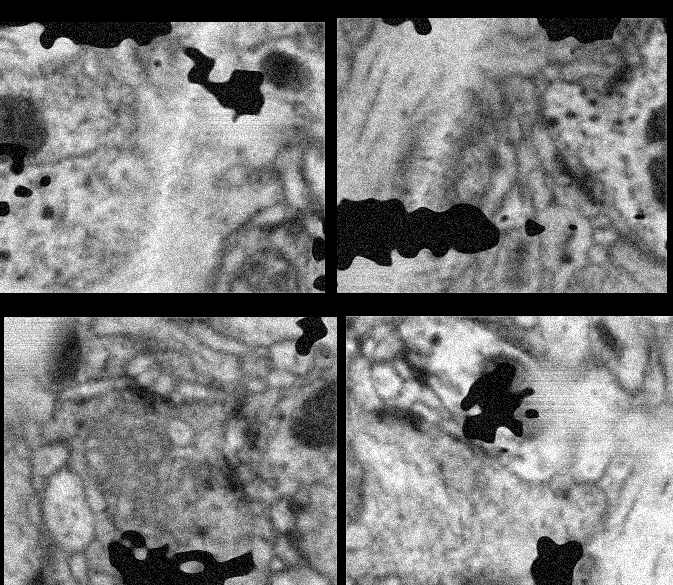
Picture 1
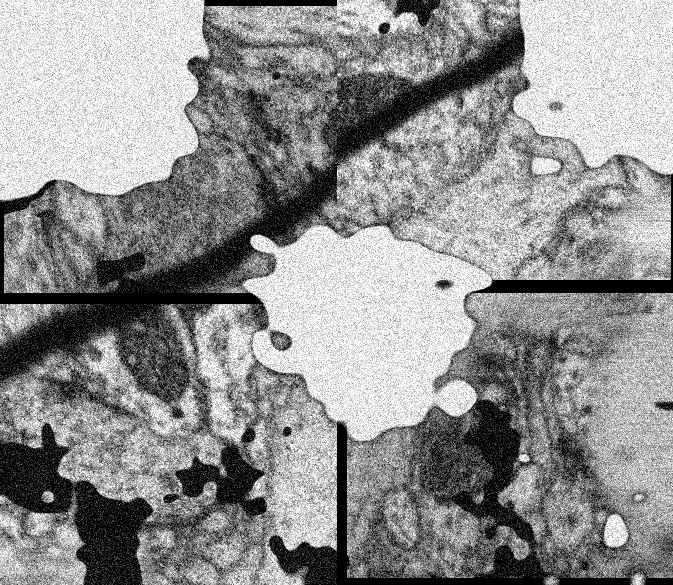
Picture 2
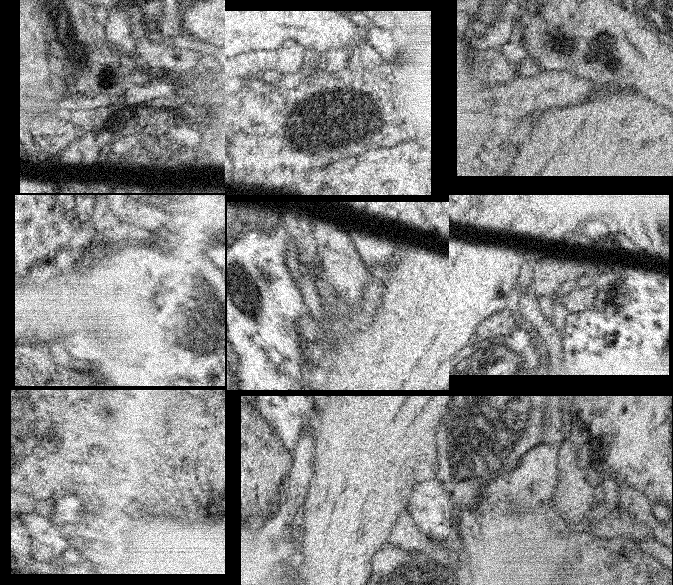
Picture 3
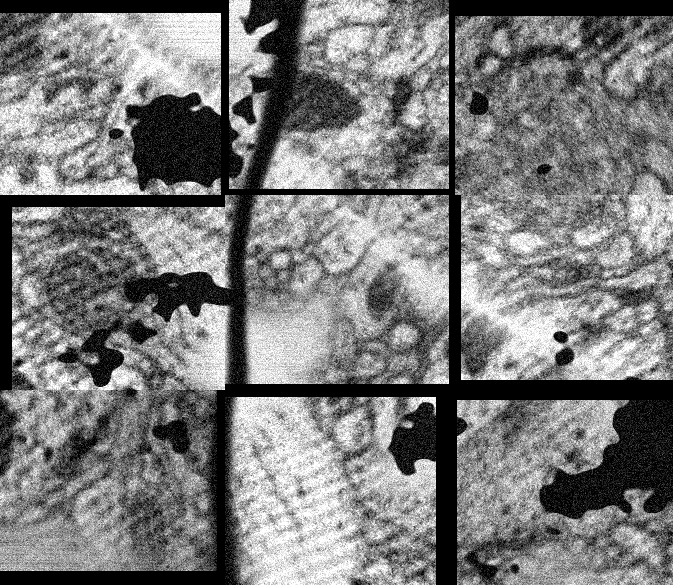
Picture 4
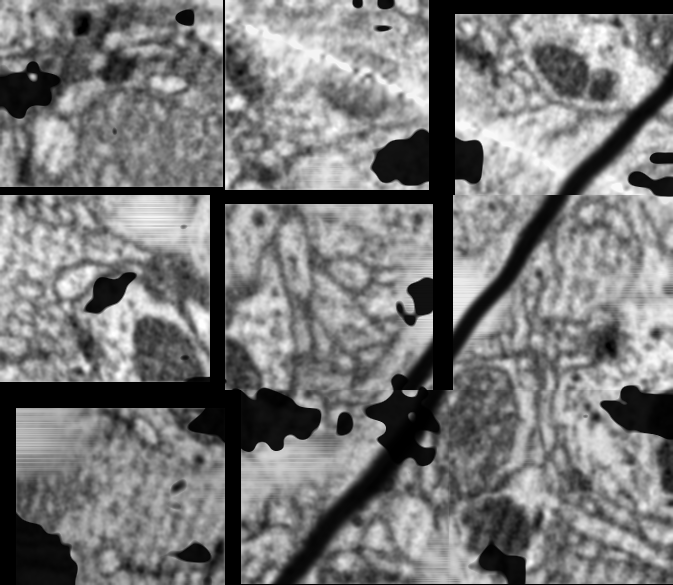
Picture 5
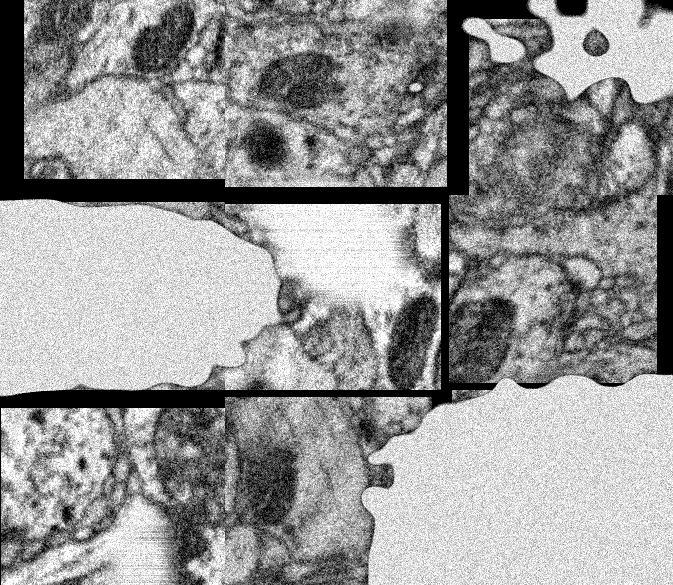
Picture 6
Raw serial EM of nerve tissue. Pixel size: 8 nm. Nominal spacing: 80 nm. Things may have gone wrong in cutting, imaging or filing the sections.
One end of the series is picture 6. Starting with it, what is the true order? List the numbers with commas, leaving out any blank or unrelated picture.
6, 5, 3, 2, 1, 4

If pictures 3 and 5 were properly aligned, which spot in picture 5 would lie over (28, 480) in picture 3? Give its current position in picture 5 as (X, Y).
(67, 536)

